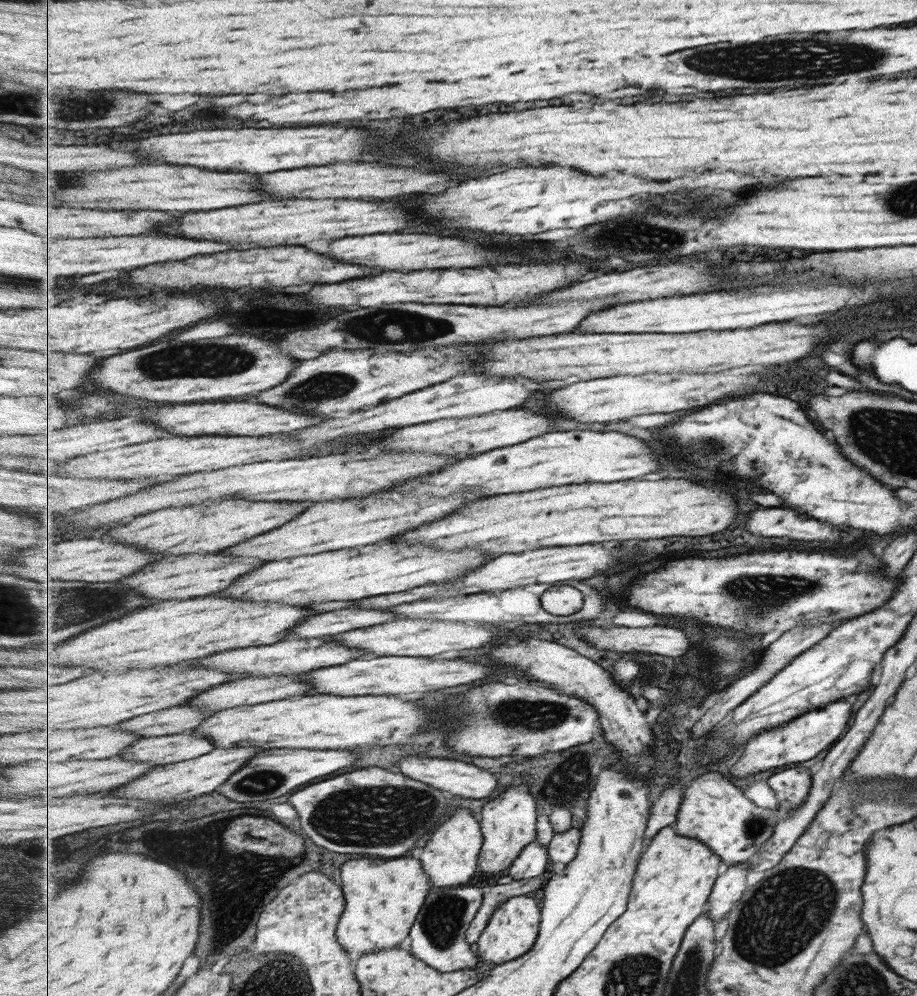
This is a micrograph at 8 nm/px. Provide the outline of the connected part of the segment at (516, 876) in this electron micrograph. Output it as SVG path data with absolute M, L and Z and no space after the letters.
M537 841L529 844L509 868L508 874L513 880L529 880L529 878L541 876L549 869L549 848L540 846Z

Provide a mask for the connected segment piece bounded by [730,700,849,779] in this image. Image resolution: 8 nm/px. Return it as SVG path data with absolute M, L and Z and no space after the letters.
M844 700L811 710L804 716L791 720L789 724L773 728L769 730L770 732L763 732L763 735L752 739L745 746L738 761L730 767L730 772L738 779L747 778L757 772L767 772L787 764L805 762L815 754L819 754L823 748L829 748L839 738L839 734L846 730L847 722L849 722L849 704Z

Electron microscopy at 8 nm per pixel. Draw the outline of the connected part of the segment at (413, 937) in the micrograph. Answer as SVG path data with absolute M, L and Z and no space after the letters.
M475 885L437 888L432 886L424 908L419 912L412 932L408 937L407 947L419 960L437 968L439 972L457 972L465 968L474 968L481 959L471 950L467 932L473 919L481 910L486 889Z

